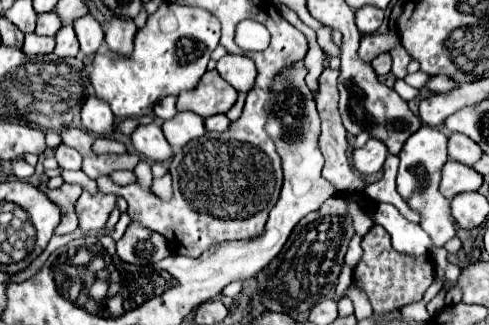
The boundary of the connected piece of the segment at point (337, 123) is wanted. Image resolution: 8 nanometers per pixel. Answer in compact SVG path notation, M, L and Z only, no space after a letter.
M325 68L321 78L319 78L319 92L315 94L317 110L319 110L319 116L321 116L319 146L321 146L321 152L323 152L325 159L321 174L323 178L331 181L337 192L355 194L355 192L363 192L365 190L365 182L355 174L355 170L353 170L353 166L351 166L351 162L347 158L347 132L345 132L343 124L341 124L341 116L339 116L339 110L337 110L337 102L339 102L337 76L339 76L339 70Z

